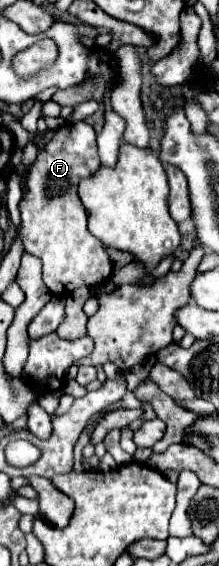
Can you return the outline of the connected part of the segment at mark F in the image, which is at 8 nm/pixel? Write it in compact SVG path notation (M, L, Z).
M86 121L66 123L54 135L52 143L46 143L44 151L36 159L28 175L28 195L20 201L22 213L22 241L24 249L42 259L44 285L54 295L66 295L78 287L96 287L110 281L112 261L104 251L104 245L90 235L88 215L76 193L78 183L90 177L100 167L96 133Z

